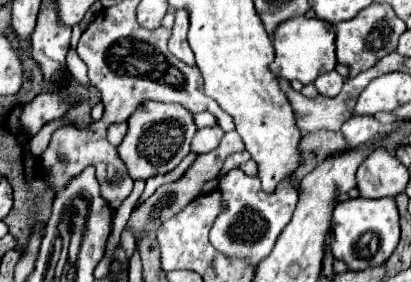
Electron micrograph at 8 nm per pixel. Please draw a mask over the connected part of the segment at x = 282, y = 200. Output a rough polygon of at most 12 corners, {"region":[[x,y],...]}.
{"region":[[238,168],[220,180],[212,246],[256,266],[298,202],[292,180],[266,194]]}

